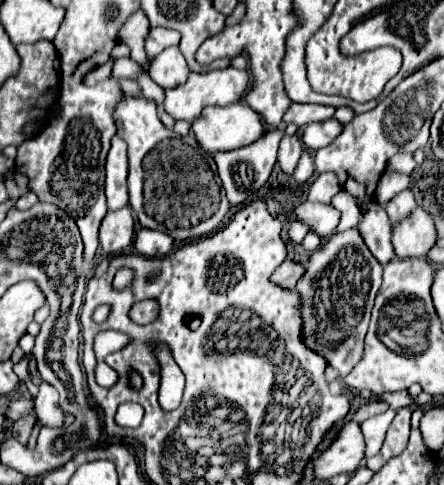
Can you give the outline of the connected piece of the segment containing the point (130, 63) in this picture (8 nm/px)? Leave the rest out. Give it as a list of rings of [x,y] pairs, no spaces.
[[[128,48],[128,56],[120,56],[116,62],[114,62],[114,70],[112,70],[112,76],[114,78],[132,78],[136,80],[142,72],[142,66],[136,64],[132,58],[122,58],[129,57],[130,50]]]

